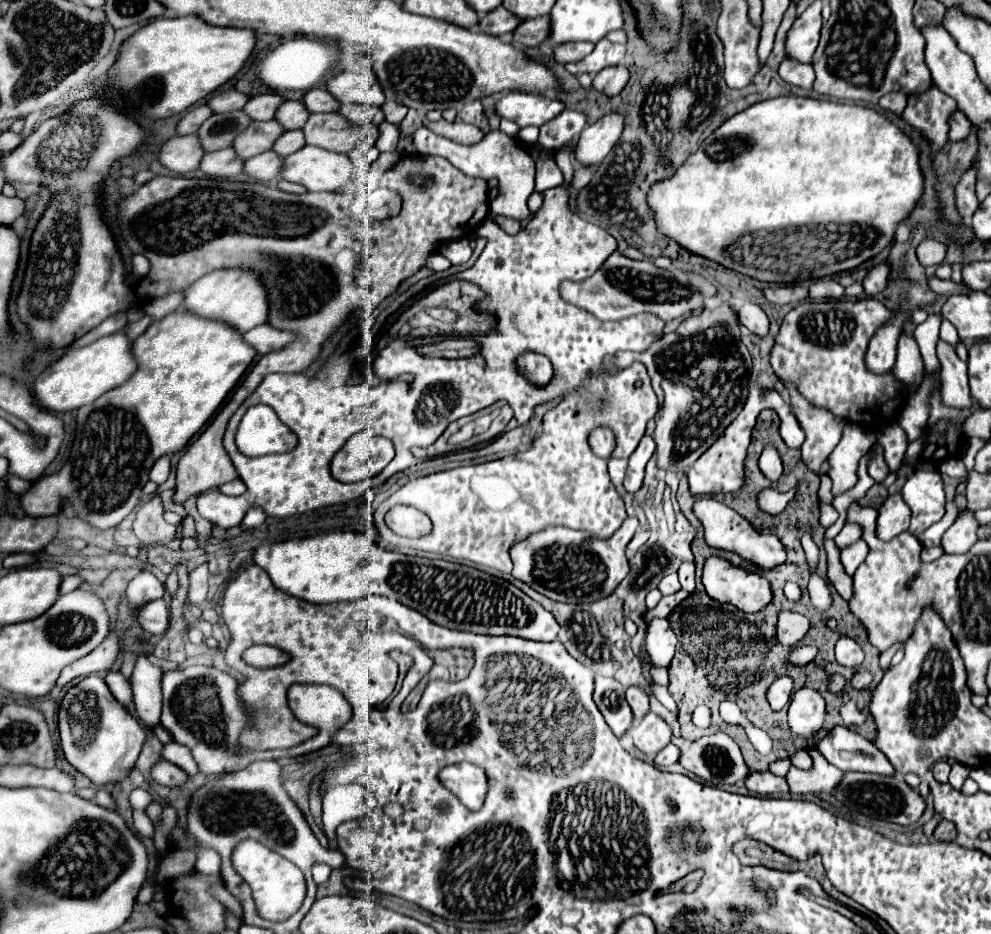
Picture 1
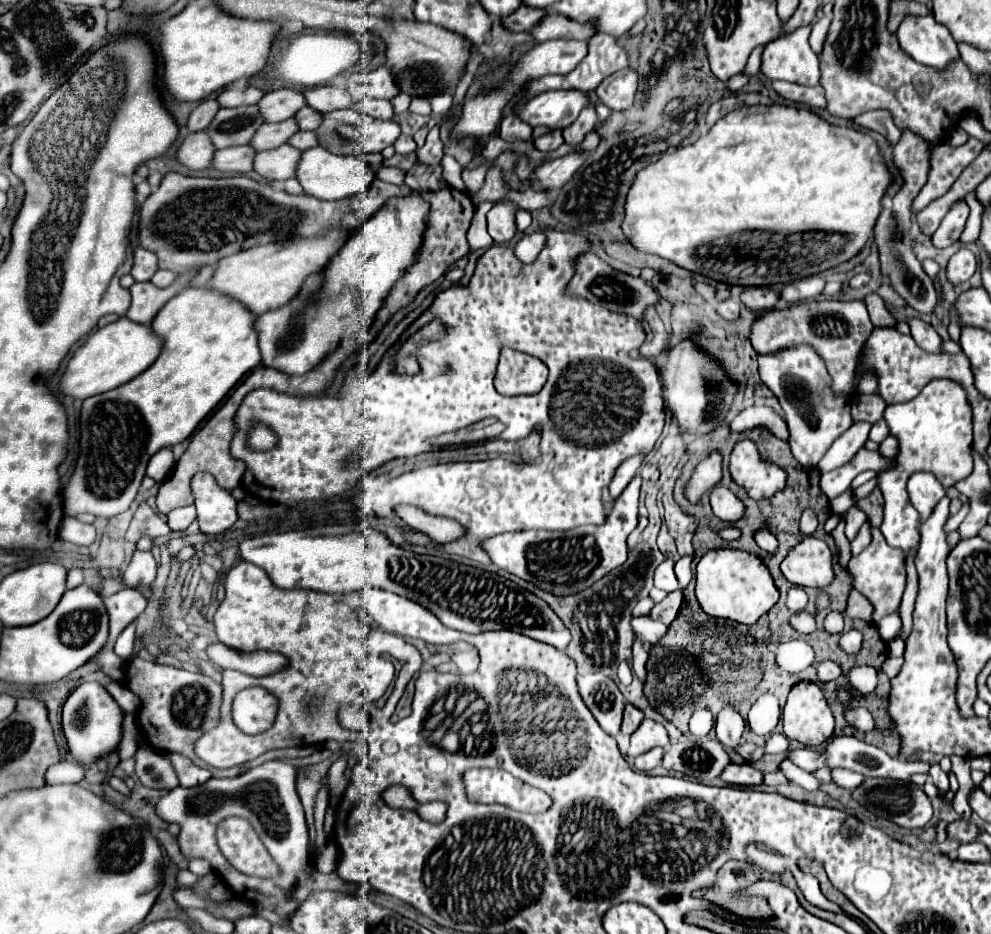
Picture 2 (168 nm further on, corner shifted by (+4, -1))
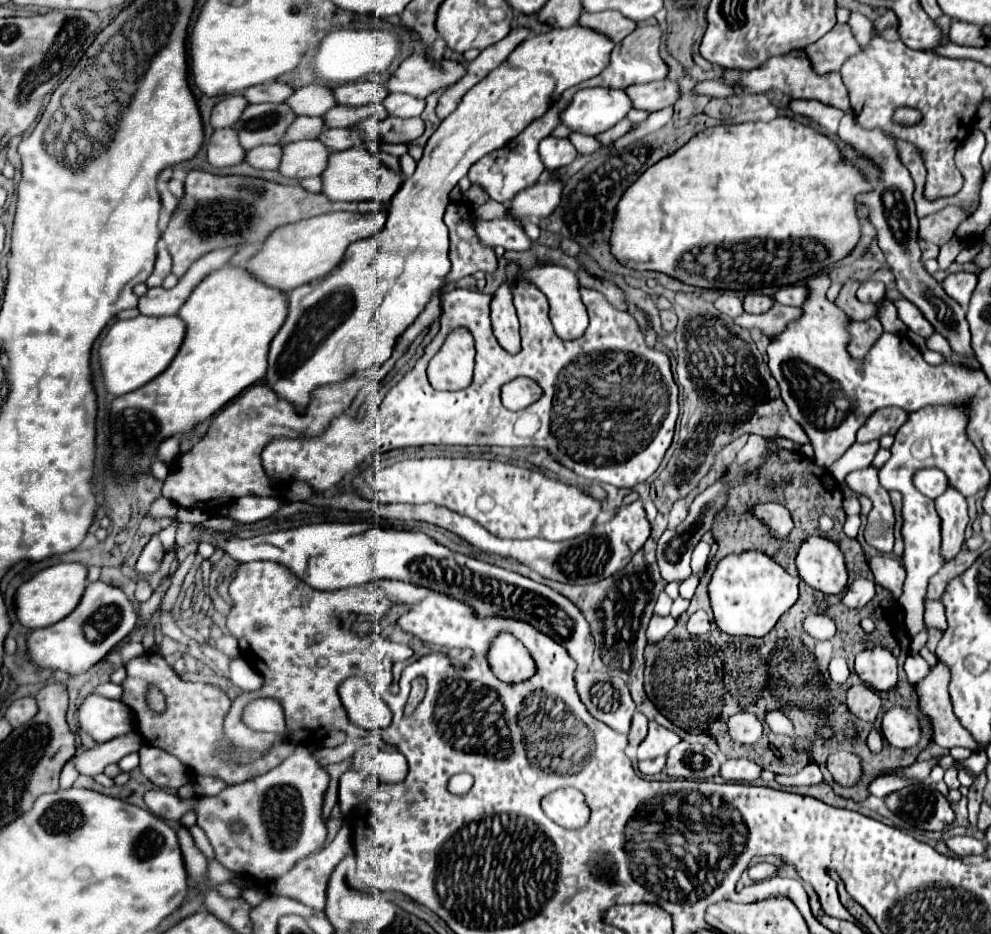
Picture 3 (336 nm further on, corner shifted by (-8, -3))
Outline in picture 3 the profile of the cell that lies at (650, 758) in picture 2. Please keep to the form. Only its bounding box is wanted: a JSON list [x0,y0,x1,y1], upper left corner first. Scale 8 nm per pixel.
[638,757,666,775]

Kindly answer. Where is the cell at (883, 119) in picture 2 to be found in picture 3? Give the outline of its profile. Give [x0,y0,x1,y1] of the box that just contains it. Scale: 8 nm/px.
[838,115,972,365]

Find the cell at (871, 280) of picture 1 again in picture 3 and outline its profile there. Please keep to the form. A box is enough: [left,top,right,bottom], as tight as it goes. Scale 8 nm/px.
[856,281,886,303]

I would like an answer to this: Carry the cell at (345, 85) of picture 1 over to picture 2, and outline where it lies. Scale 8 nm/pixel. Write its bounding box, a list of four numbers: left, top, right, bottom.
[348,65,398,99]

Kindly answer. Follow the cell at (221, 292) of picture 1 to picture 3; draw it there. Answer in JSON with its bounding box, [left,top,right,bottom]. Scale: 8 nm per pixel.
[244,213,386,293]

